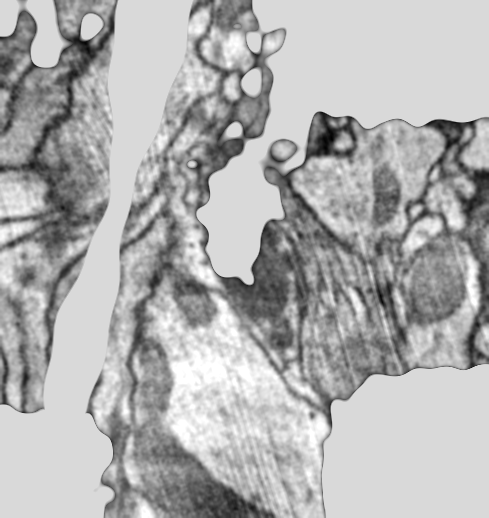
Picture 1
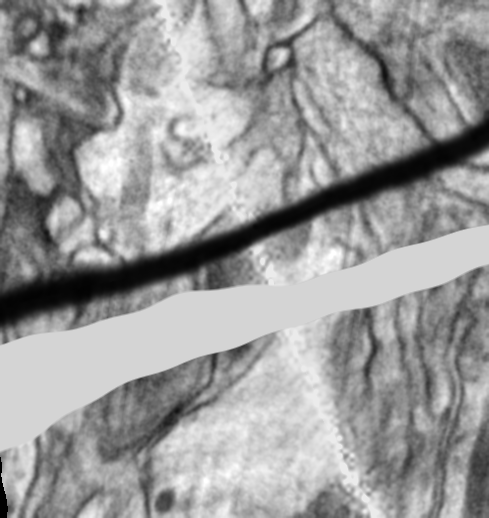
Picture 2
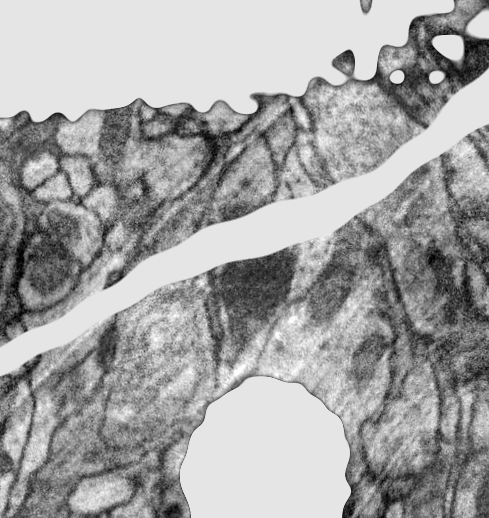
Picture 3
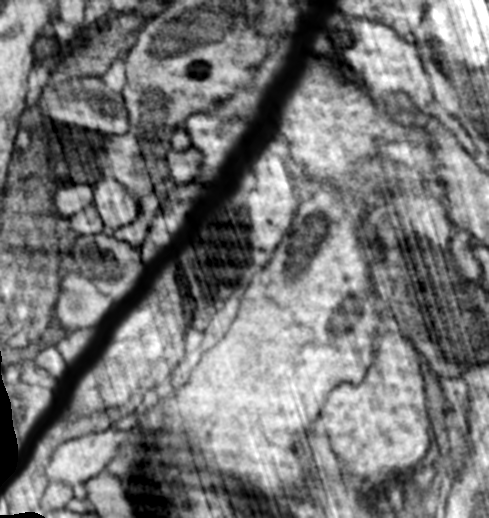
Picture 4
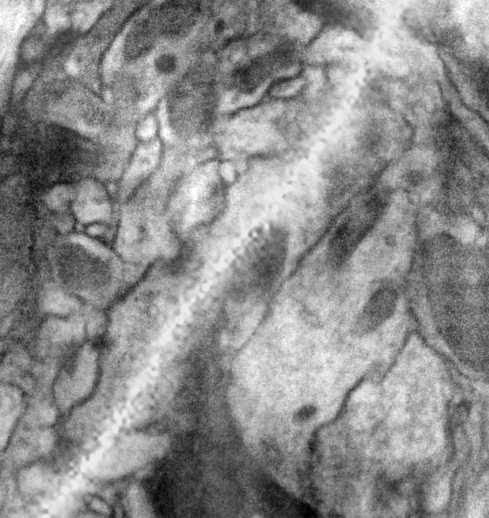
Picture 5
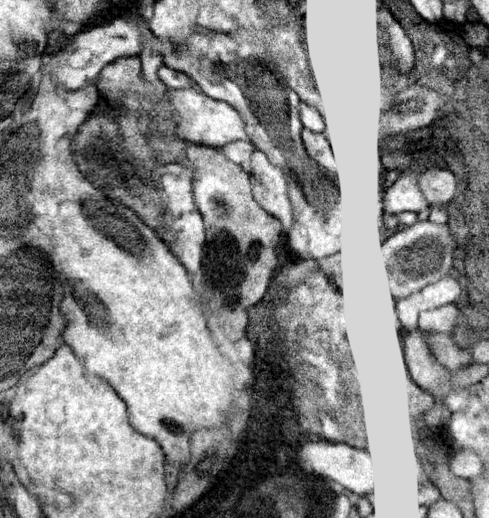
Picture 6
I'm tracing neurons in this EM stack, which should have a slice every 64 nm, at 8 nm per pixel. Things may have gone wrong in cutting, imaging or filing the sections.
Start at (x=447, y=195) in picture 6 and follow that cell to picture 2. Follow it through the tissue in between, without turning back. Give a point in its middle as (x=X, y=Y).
(x=63, y=211)

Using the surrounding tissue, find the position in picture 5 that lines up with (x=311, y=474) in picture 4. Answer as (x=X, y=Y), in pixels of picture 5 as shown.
(x=330, y=472)

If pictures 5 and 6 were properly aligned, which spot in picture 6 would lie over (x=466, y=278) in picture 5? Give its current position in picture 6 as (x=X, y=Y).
(x=11, y=290)

